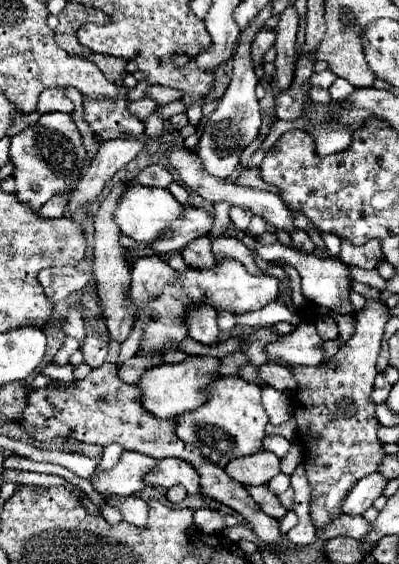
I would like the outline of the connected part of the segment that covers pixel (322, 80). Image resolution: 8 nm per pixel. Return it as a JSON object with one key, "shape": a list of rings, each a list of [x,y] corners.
{"shape":[[[324,70],[324,72],[320,72],[320,74],[312,74],[310,76],[310,86],[314,86],[314,88],[330,88],[330,84],[336,80],[336,76],[334,74],[330,74],[328,70]]]}

